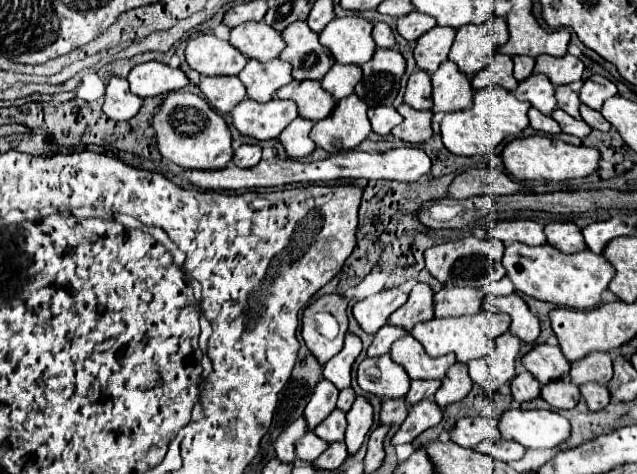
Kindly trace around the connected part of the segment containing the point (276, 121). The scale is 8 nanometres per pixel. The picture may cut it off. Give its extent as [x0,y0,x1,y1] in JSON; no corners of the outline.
[233,97,297,141]

